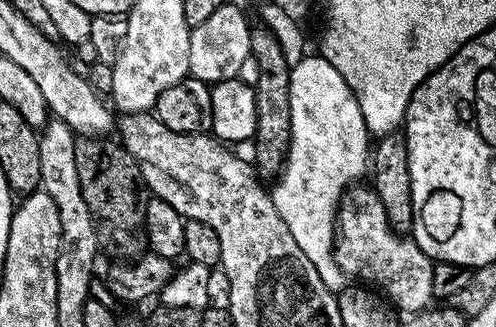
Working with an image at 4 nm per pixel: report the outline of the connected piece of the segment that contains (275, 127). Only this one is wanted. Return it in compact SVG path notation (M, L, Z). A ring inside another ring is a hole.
M254 26L250 32L250 54L257 59L259 79L254 86L256 93L256 133L253 141L255 157L253 164L259 179L276 180L284 168L289 155L291 137L290 65L275 35L263 26Z

